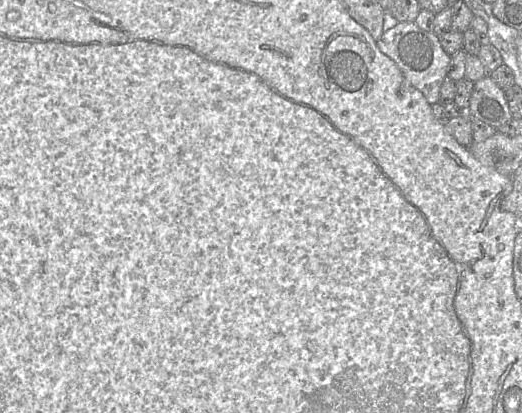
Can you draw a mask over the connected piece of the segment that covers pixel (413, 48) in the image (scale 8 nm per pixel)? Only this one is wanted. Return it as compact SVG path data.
M398 22L384 31L377 46L396 63L406 82L423 93L430 105L440 102L440 88L448 74L451 56L444 51L435 33L422 30L415 22Z

